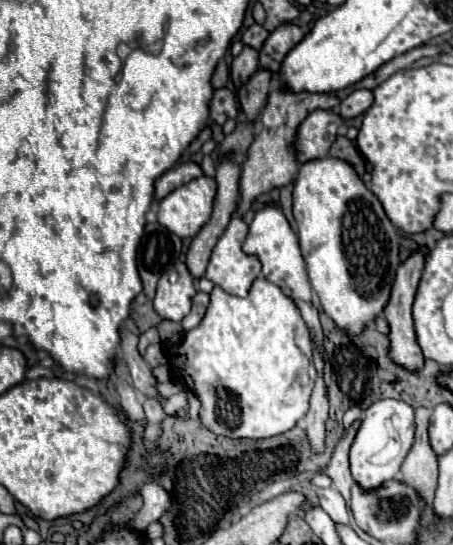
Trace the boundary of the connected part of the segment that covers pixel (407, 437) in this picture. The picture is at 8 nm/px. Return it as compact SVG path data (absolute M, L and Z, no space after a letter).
M379 400L365 410L365 418L351 446L351 474L365 490L381 486L387 478L395 478L415 438L415 412L401 400Z

